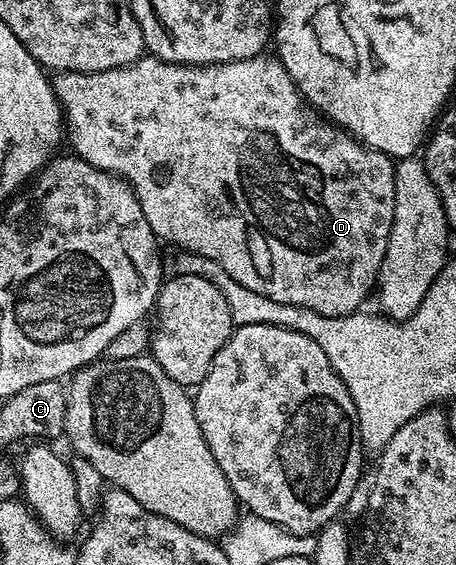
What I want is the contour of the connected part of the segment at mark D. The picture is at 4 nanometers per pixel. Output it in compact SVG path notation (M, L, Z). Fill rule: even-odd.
M145 54L121 68L101 72L57 72L51 82L64 117L67 143L68 140L72 143L71 151L90 166L111 172L131 186L157 241L177 244L177 249L193 257L209 256L217 260L231 283L246 286L246 290L254 290L254 294L274 298L274 302L309 308L323 316L351 316L365 307L364 299L373 295L382 258L386 258L386 242L394 222L396 166L393 157L367 148L351 132L324 119L294 86L290 74L286 74L275 55L261 54L225 64L171 64Z

